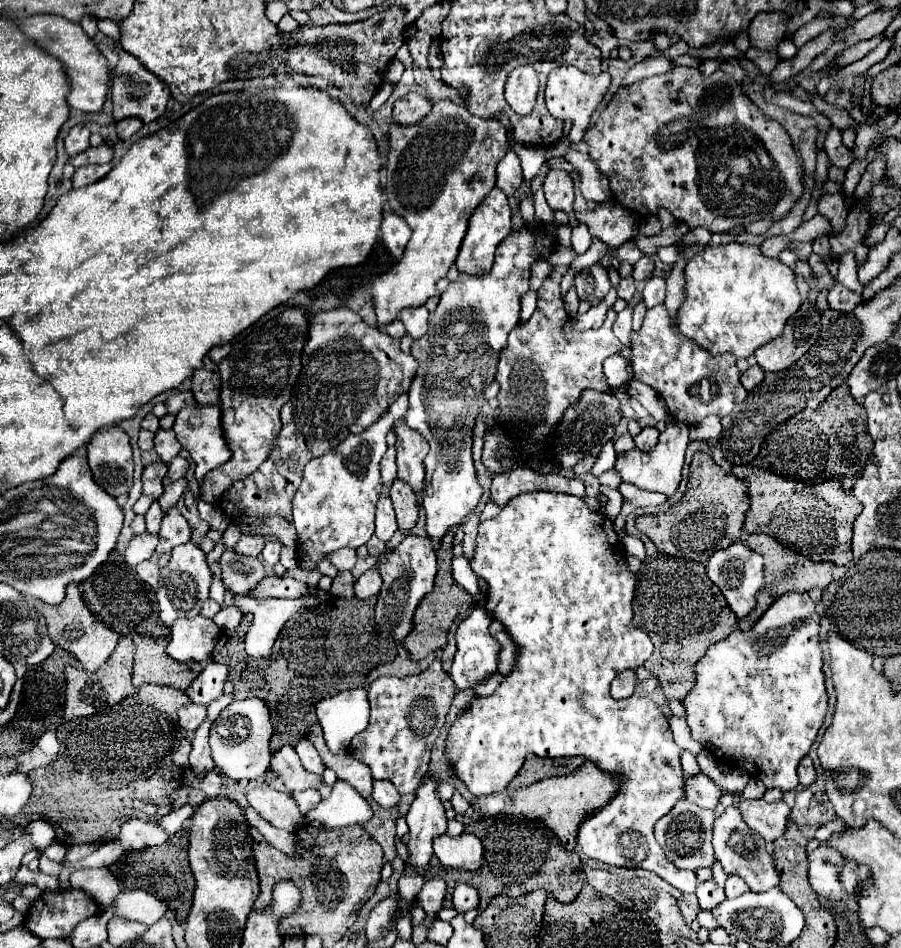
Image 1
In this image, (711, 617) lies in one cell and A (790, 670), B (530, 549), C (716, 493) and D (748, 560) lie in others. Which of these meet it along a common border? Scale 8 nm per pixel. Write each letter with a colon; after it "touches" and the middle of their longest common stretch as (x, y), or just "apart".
A: touches (701, 657)
B: touches (639, 627)
C: touches (682, 557)
D: touches (720, 593)

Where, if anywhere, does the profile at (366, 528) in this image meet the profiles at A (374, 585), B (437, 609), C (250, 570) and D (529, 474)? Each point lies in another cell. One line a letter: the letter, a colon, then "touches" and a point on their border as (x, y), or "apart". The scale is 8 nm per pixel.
A: apart
B: apart
C: apart
D: apart

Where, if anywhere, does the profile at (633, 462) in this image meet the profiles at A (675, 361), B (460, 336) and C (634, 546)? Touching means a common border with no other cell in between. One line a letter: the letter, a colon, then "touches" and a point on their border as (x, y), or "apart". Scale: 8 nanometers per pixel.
A: touches (680, 422)
B: apart
C: apart

